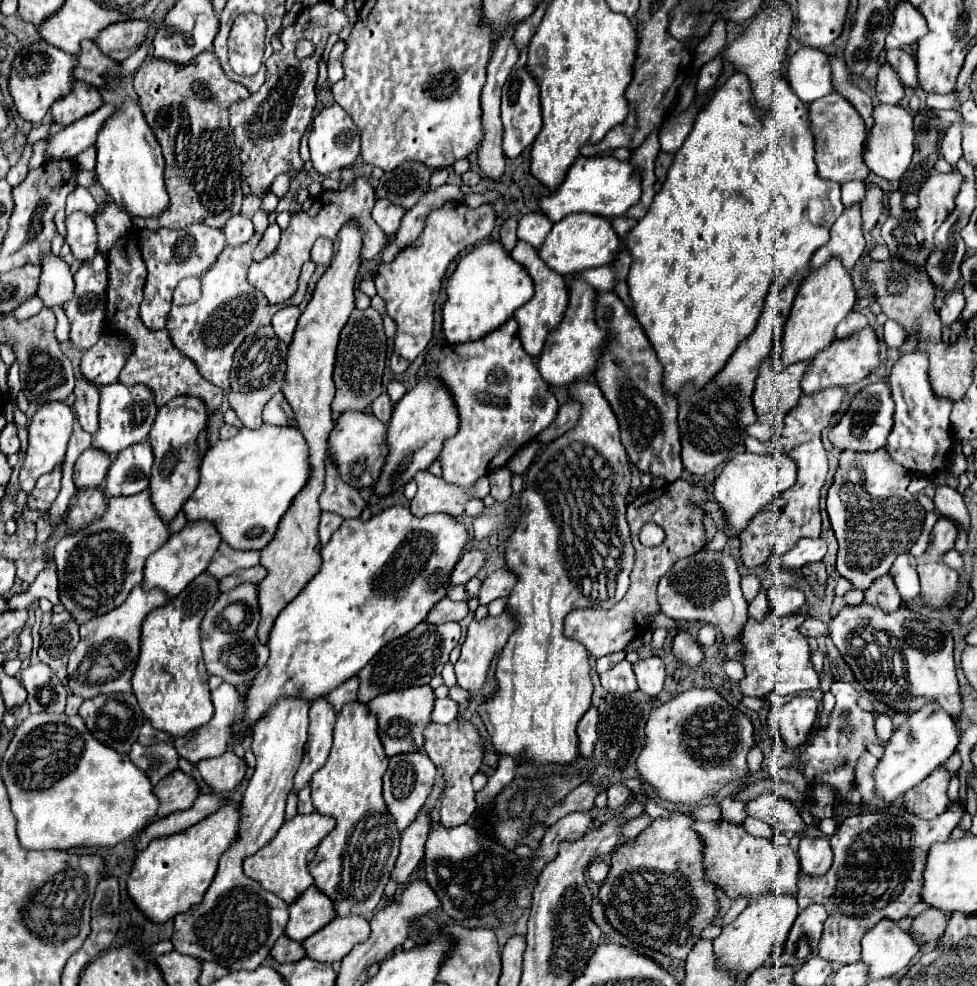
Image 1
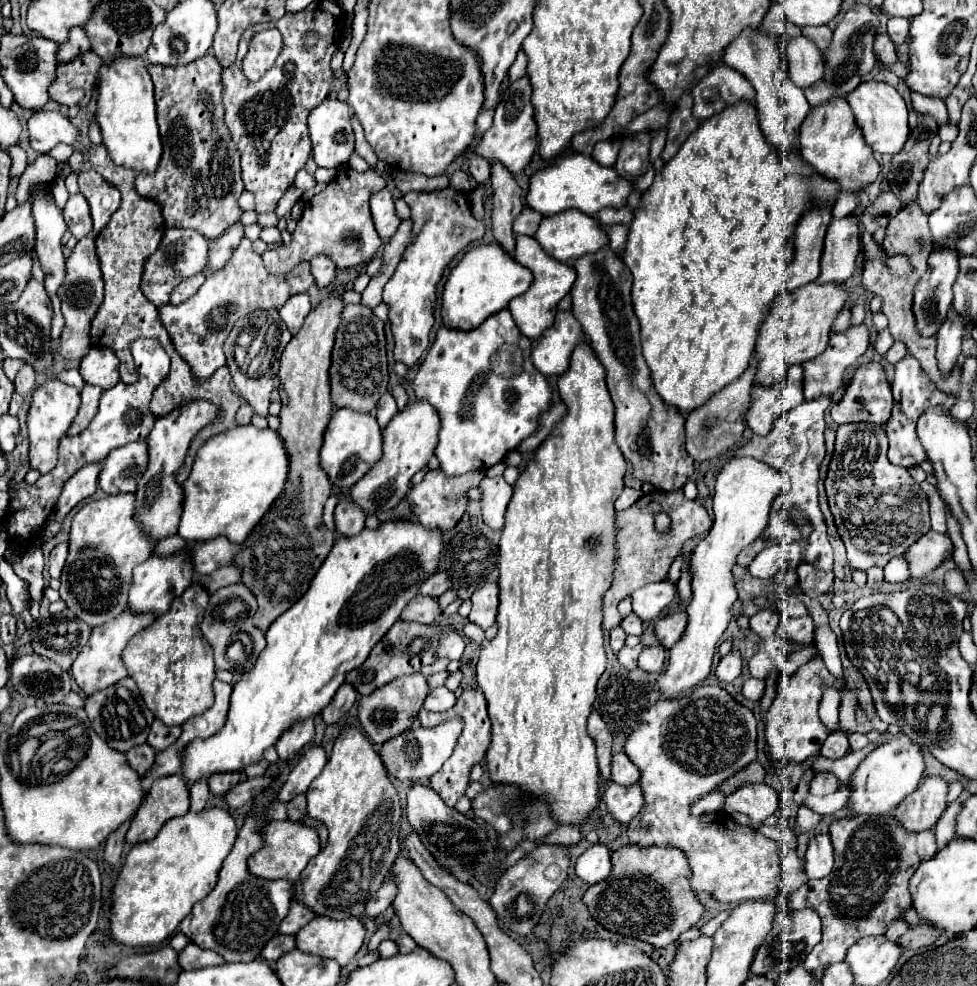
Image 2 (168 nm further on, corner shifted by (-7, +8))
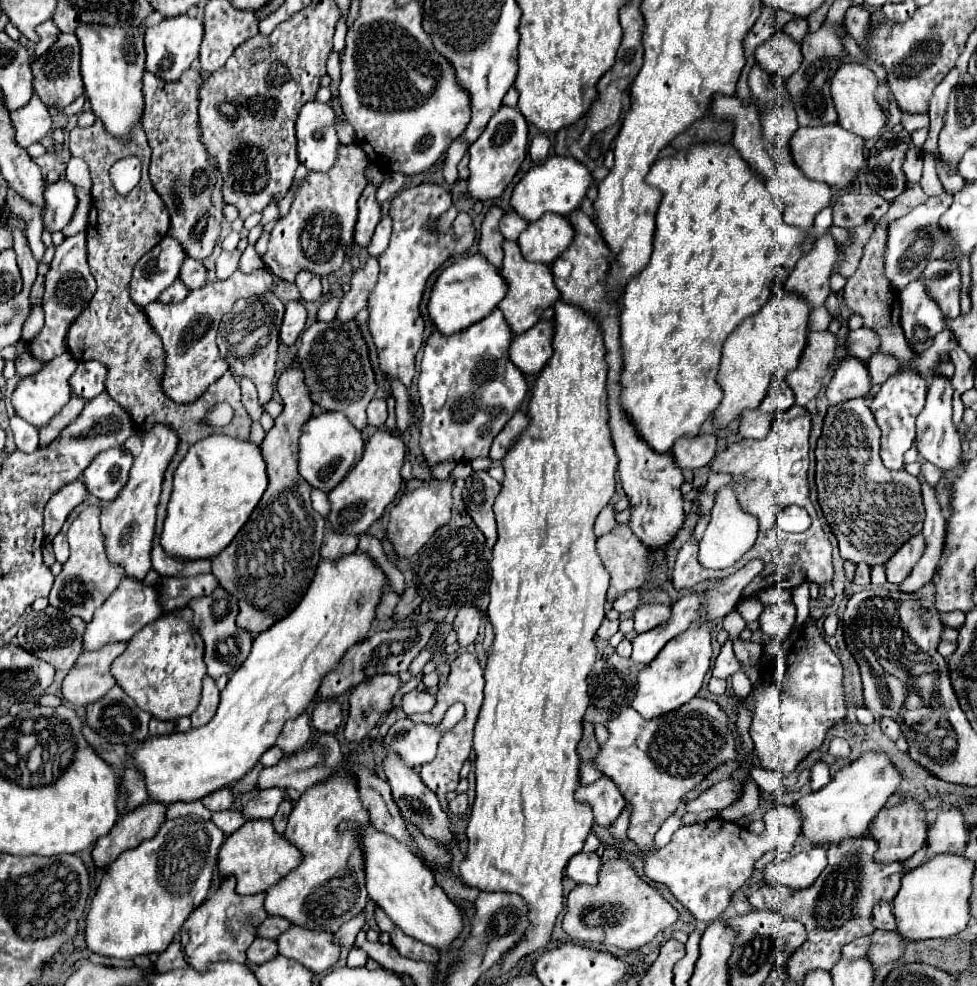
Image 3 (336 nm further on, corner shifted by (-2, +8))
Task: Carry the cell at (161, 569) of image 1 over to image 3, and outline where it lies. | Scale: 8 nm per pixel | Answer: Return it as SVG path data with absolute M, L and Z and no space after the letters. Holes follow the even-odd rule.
M125 578L117 586L117 590L111 594L111 598L107 598L107 602L103 602L103 606L99 606L99 610L95 610L95 618L91 620L91 624L87 624L87 628L83 632L83 650L93 652L107 644L127 642L145 624L157 620L159 614L161 614L161 604L159 604L157 590L153 586L145 586L139 580Z

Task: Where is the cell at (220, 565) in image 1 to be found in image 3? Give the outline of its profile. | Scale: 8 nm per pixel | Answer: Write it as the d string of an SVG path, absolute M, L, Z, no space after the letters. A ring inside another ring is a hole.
M159 542L153 544L153 552L151 552L151 562L153 562L153 570L159 576L175 576L175 578L185 578L185 576L197 576L203 572L209 572L209 560L195 560L195 562L183 562L177 558L171 558L165 554L165 550L161 548Z

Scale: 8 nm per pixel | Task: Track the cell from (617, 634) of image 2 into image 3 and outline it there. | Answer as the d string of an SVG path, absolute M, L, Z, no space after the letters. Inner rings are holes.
M603 620L603 624L599 626L599 630L597 630L597 636L601 638L601 640L609 640L615 632L619 630L619 620Z

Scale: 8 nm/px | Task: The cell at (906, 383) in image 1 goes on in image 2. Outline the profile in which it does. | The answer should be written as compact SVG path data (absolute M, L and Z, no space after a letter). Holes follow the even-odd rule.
M904 356L898 364L896 364L896 374L894 374L894 382L892 382L892 392L894 392L894 408L892 408L892 416L888 420L888 424L884 426L886 436L890 440L890 450L888 450L888 458L890 462L904 466L904 468L912 468L912 466L920 466L922 462L928 460L926 450L916 434L916 422L920 418L920 414L924 414L924 410L928 410L928 406L944 406L944 408L952 408L956 404L956 396L952 394L944 394L940 392L932 380L928 378L928 374L924 374L920 362L916 362L916 358L912 356Z

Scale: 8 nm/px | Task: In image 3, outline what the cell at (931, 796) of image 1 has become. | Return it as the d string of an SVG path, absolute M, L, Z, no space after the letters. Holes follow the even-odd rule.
M909 798L905 802L899 802L895 806L883 808L875 820L871 822L871 830L869 836L873 840L877 840L877 852L875 852L875 860L877 862L903 862L907 858L911 858L917 850L921 850L925 846L925 838L927 838L927 822L925 822L925 810L921 808L921 804L915 798Z

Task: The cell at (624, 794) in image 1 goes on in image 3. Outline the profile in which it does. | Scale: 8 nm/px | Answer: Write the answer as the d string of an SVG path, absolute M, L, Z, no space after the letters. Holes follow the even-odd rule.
M605 776L589 786L579 786L579 790L575 792L575 800L589 802L591 812L595 816L595 824L599 826L609 826L625 806L621 792Z

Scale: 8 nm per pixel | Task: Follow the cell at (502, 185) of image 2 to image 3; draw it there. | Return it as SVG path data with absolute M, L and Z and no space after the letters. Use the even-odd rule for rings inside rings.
M491 208L481 224L481 236L479 236L479 254L495 268L499 268L503 262L503 250L501 250L503 236L499 232L501 216L503 216L501 208Z

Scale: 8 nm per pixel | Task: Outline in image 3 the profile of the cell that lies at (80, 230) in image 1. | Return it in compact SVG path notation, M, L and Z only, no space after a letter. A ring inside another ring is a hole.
M65 178L57 182L47 184L45 192L45 212L43 212L43 224L47 230L63 230L77 206L75 186L69 184Z

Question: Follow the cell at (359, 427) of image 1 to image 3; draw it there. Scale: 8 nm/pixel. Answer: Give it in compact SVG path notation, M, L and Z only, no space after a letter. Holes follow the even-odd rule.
M323 412L319 416L311 416L309 422L303 424L301 438L299 438L299 474L313 488L329 492L361 460L363 448L365 448L365 442L361 438L361 432L351 426L345 414Z

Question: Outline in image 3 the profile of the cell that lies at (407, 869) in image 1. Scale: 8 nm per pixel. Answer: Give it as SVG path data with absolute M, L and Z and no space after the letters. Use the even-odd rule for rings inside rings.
M361 912L359 916L355 916L353 920L349 920L345 926L341 926L333 936L335 936L335 944L339 944L341 948L353 948L355 936L357 932L363 928L365 924L365 914Z

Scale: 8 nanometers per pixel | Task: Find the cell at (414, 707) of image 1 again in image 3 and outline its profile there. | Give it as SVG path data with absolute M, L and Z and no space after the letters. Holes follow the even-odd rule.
M377 674L375 678L363 682L363 686L355 686L355 690L351 690L349 694L349 718L345 724L345 738L351 742L361 742L367 736L367 732L377 724L381 712L391 708L393 694L399 690L399 686L401 680L395 674Z

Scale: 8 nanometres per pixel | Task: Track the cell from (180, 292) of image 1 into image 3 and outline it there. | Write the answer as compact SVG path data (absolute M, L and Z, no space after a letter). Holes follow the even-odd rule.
M175 280L167 290L163 290L163 294L159 296L159 302L163 304L173 304L173 302L181 302L185 300L189 294L189 290L183 286L181 280Z

